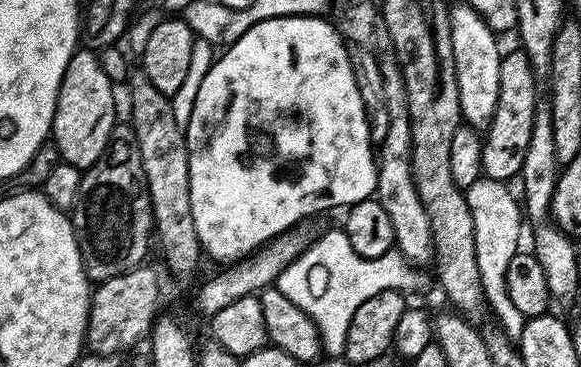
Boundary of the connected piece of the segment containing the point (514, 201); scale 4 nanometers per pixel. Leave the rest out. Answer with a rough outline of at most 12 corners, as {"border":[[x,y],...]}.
{"border":[[482,176],[463,193],[471,211],[486,307],[511,340],[527,320],[507,294],[520,251],[522,207]]}

